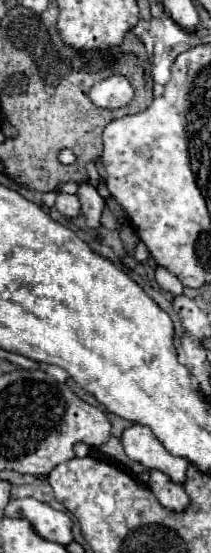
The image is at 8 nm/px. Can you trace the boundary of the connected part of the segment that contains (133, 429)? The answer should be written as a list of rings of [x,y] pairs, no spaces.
[[[132,424],[126,428],[122,432],[122,446],[132,460],[140,462],[148,470],[160,470],[176,484],[184,482],[188,460],[168,454],[148,426]]]

